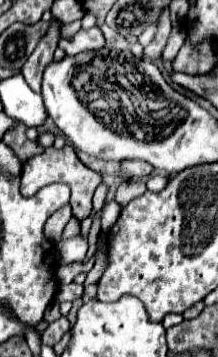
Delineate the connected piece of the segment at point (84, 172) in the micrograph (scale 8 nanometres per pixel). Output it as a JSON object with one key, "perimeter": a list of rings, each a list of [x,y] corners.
{"perimeter":[[[64,146],[62,150],[46,148],[44,154],[38,154],[38,156],[30,158],[30,160],[24,164],[20,178],[22,178],[20,190],[22,190],[22,194],[28,192],[28,196],[32,196],[36,190],[40,190],[40,188],[44,188],[44,186],[48,186],[48,184],[52,184],[52,182],[64,182],[64,184],[68,184],[70,190],[72,190],[70,206],[72,206],[74,216],[76,216],[78,220],[84,220],[86,216],[92,214],[92,194],[94,194],[96,186],[102,182],[102,178],[100,178],[98,172],[86,168],[86,166],[78,160],[78,156],[76,156],[76,152],[74,152],[72,146]]]}

